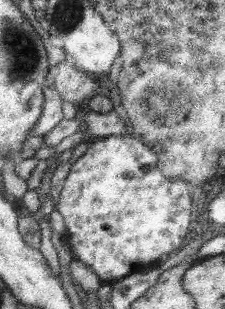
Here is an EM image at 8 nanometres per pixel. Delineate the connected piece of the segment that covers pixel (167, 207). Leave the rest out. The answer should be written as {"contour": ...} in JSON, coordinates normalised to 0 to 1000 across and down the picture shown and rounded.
{"contour":[[[582,427],[458,443],[436,456],[396,456],[382,492],[316,531],[289,570],[249,657],[249,680],[289,725],[289,783],[324,816],[324,845],[360,845],[444,906],[533,906],[591,880],[702,858],[707,832],[787,806],[840,748],[849,638],[831,589],[738,576],[724,553],[698,547],[707,511],[689,498]]]}

